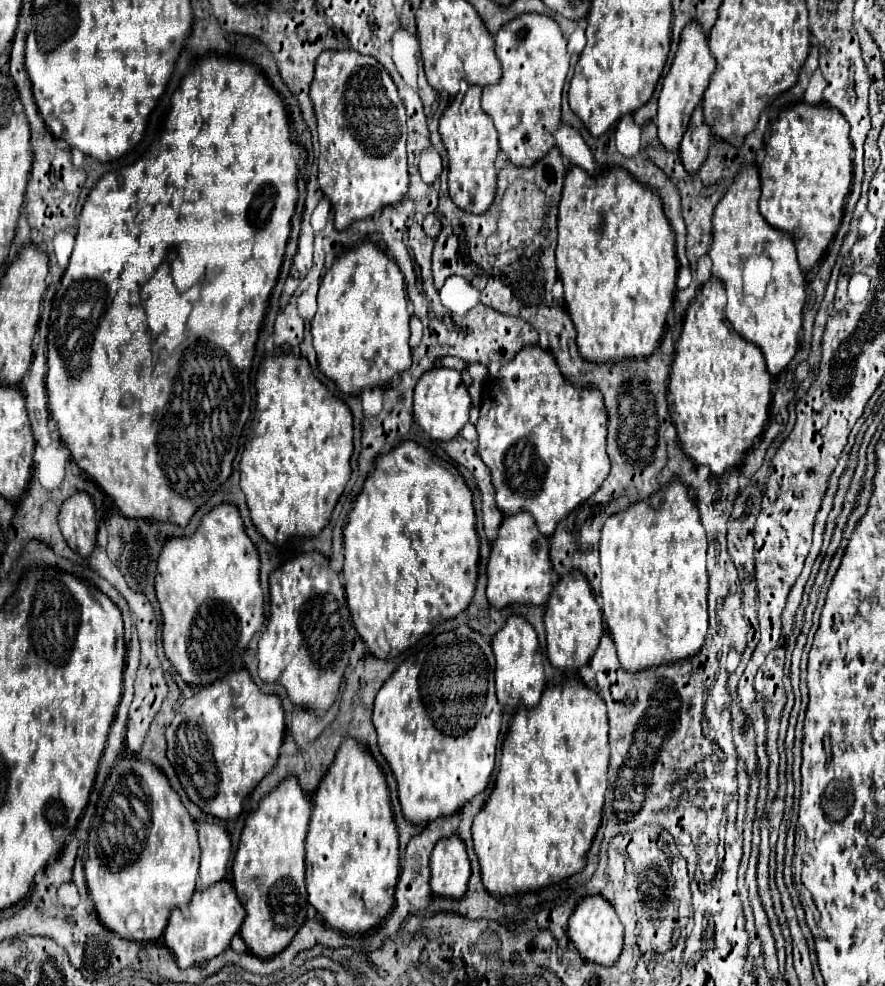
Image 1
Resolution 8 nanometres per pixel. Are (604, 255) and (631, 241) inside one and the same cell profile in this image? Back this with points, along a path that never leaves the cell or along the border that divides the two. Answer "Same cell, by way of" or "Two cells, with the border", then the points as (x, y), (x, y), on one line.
Same cell, by way of (618, 246)

